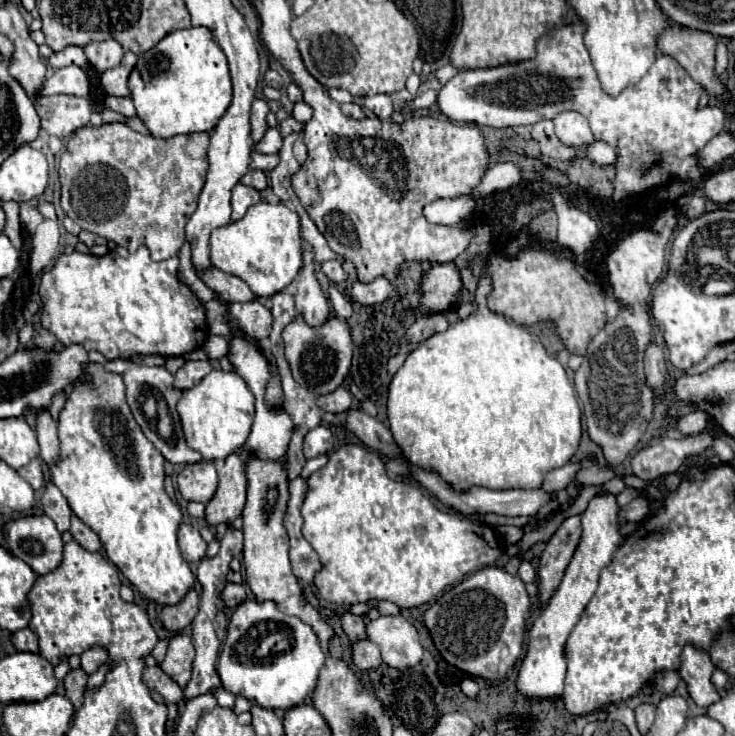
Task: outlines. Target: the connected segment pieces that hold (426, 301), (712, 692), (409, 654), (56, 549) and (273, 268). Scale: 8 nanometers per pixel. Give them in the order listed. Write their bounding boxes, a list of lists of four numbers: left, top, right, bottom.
[[423,263,461,313],[679,647,719,707],[369,615,423,669],[3,515,63,575],[211,201,303,297]]

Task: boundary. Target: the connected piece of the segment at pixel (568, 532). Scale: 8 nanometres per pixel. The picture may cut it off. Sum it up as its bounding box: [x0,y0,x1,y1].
[537,515,581,605]

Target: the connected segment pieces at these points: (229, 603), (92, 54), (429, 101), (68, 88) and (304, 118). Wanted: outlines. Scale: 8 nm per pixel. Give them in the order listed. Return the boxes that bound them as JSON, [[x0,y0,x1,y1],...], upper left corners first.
[[221,583,247,609],[85,41,125,71],[403,89,437,113],[43,67,89,97],[293,101,313,123]]

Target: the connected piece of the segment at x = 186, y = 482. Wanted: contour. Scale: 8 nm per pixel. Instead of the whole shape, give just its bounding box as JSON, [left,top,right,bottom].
[177,461,217,503]

